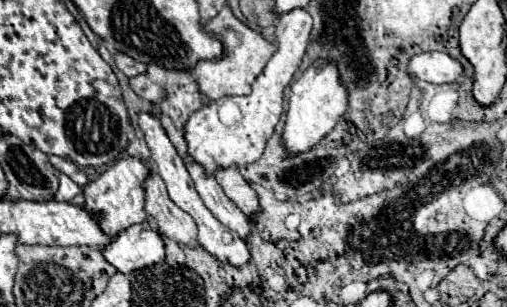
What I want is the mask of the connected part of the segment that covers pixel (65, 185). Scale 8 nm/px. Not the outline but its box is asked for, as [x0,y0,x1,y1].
[53,174,83,200]

